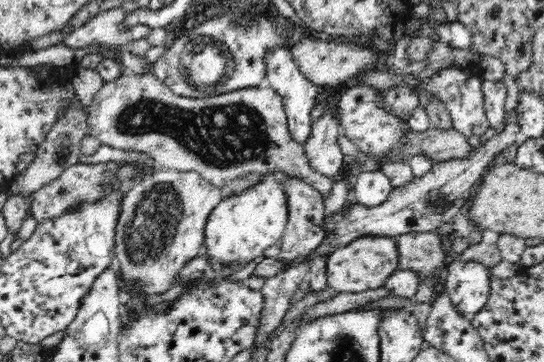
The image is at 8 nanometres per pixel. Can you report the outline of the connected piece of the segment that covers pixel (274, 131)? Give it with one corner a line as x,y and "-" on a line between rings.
152,71
126,72
112,81
104,82
94,94
87,111
88,135
116,149
148,154
163,169
198,172
219,188
238,175
252,172
264,174
279,169
315,186
322,195
328,195
336,181
312,169
304,156
305,148
290,138
286,121
283,98
270,85
237,89
212,97
192,98
174,93

